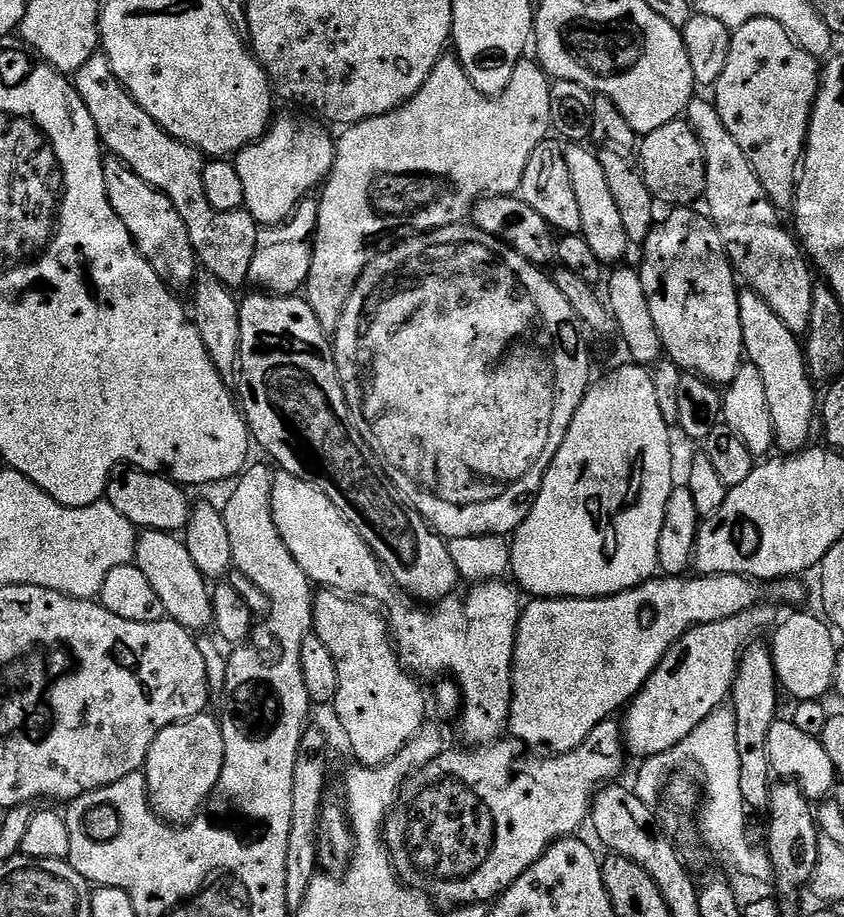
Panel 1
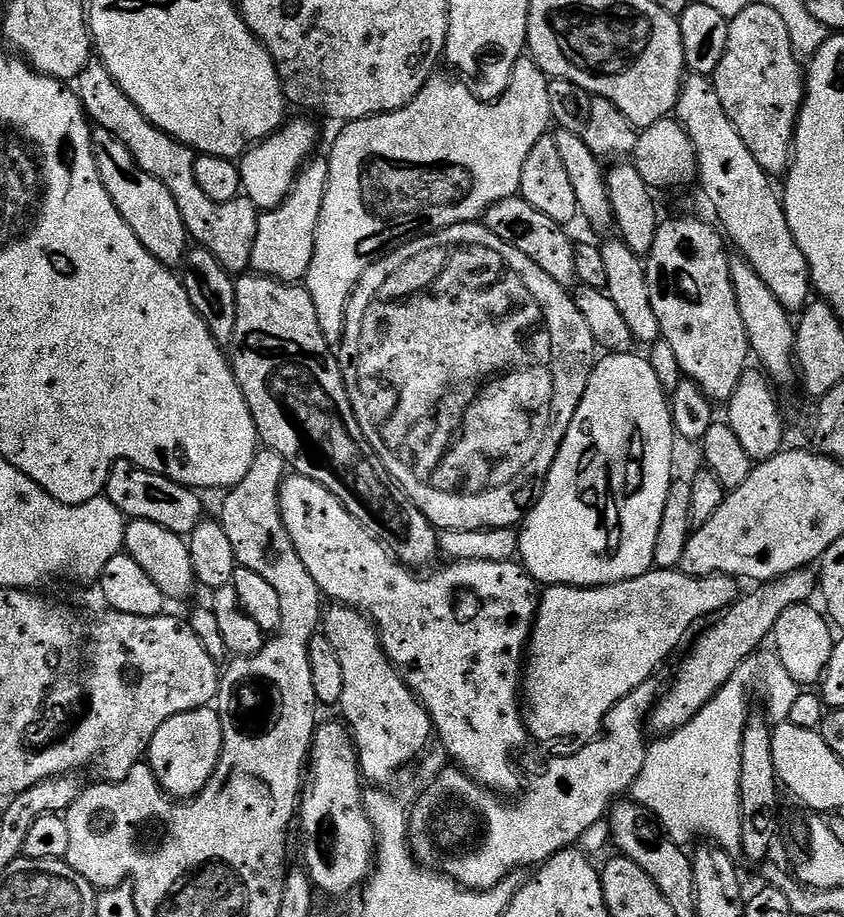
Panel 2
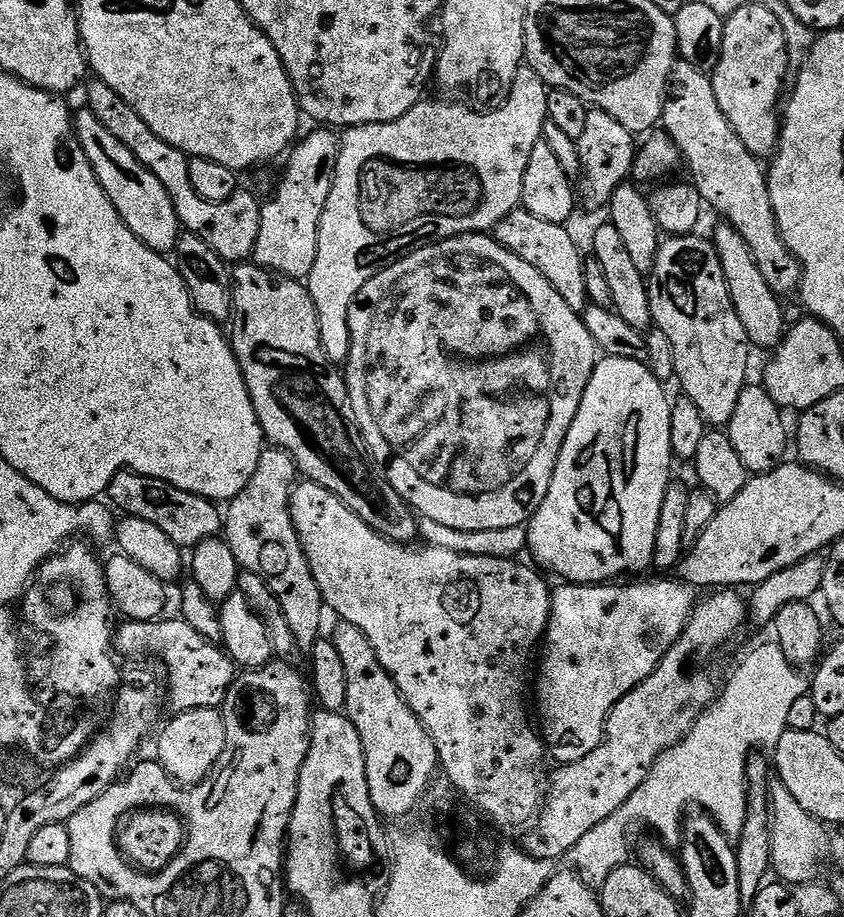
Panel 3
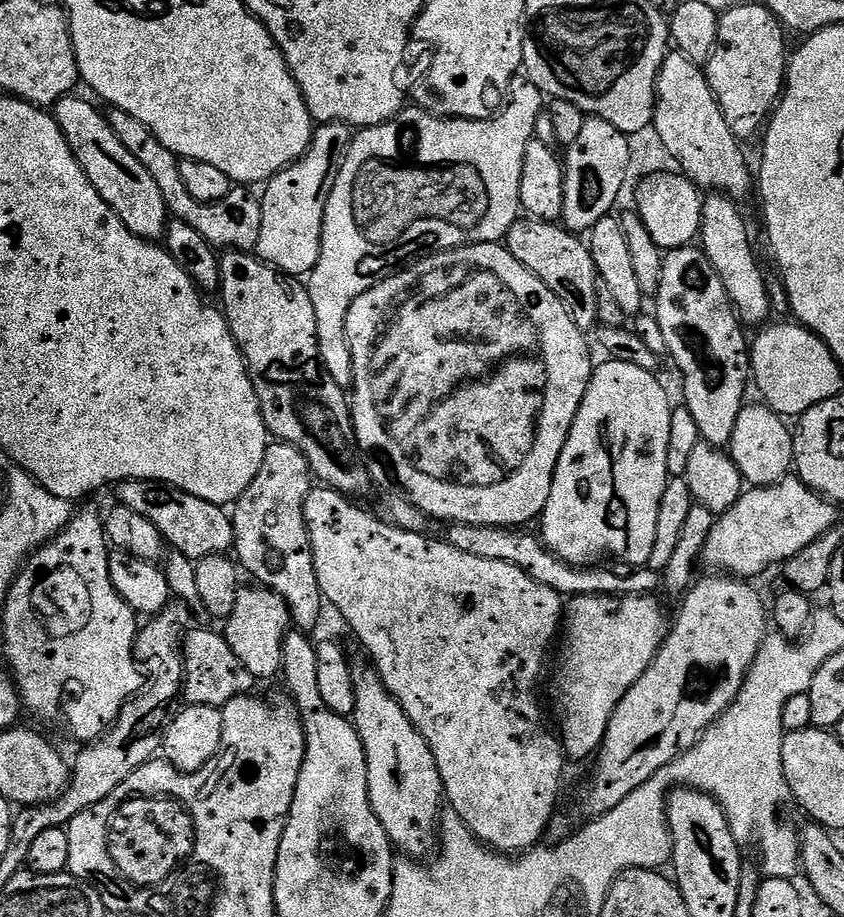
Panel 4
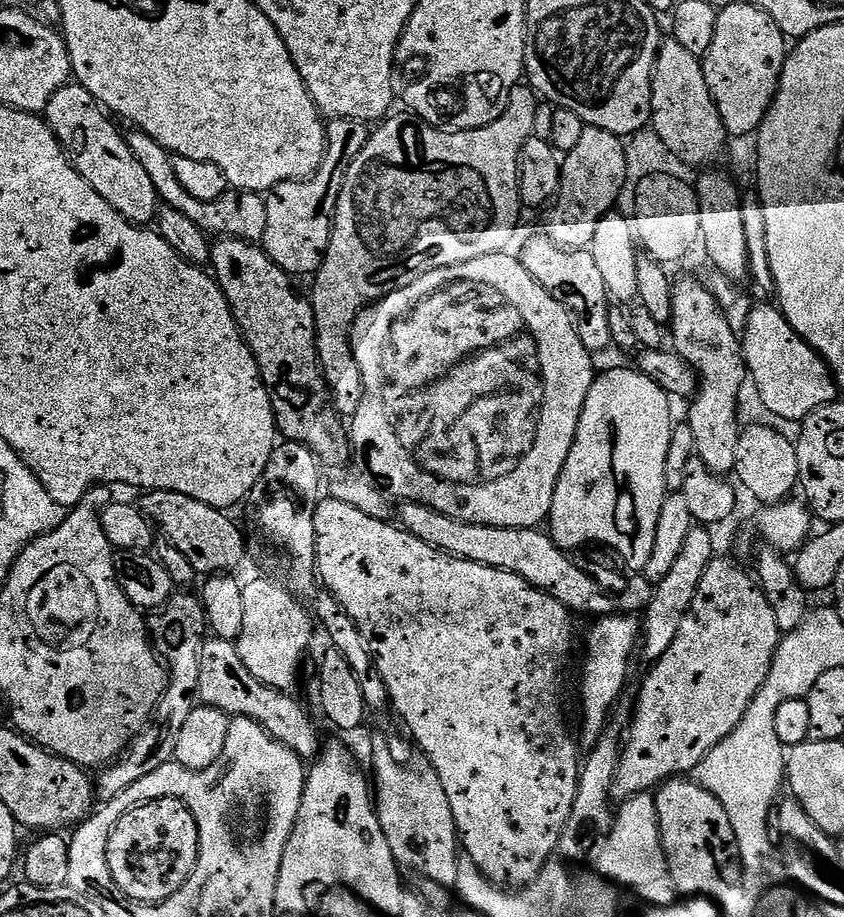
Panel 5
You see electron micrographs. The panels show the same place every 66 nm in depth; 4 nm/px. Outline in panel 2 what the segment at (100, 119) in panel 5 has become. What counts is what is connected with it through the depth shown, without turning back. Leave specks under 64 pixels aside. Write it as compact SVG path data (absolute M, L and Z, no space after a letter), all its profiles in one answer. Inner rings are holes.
M93 127L92 153L113 208L122 214L130 230L134 230L138 242L142 242L142 246L146 246L148 253L160 264L179 265L190 247L190 237L170 190L158 178L146 174L146 170L134 162L130 150L126 150L126 146L122 146L122 142L118 142L118 138L114 138L114 134L105 128Z

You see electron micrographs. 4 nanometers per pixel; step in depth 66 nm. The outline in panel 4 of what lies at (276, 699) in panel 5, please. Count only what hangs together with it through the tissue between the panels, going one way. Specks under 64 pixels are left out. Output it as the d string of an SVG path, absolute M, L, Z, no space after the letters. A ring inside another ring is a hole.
M193 627L184 637L184 687L182 696L188 704L201 704L211 708L223 709L234 698L247 696L257 687L255 676L238 662L238 654L230 650L227 640L219 631L211 632L208 628Z

